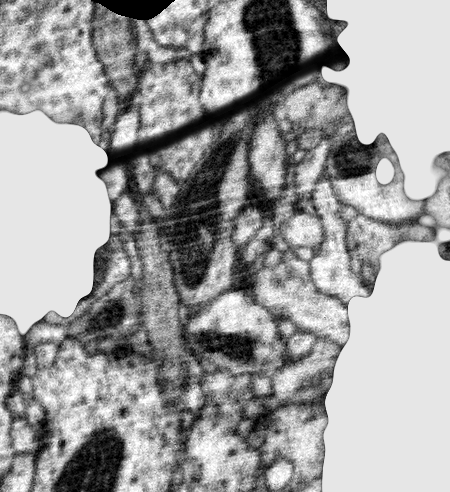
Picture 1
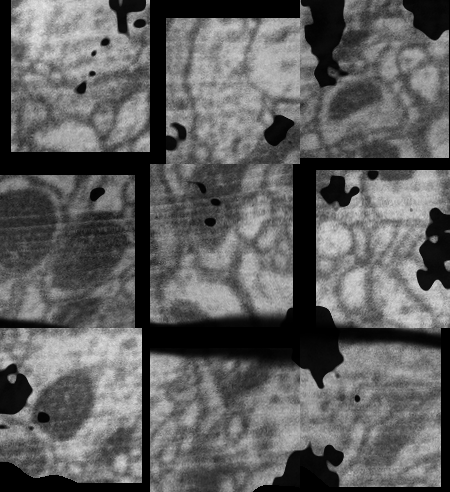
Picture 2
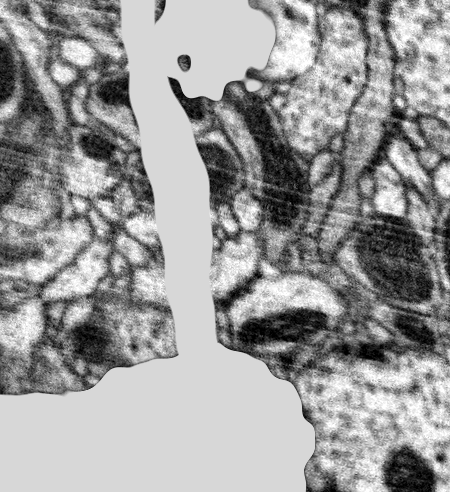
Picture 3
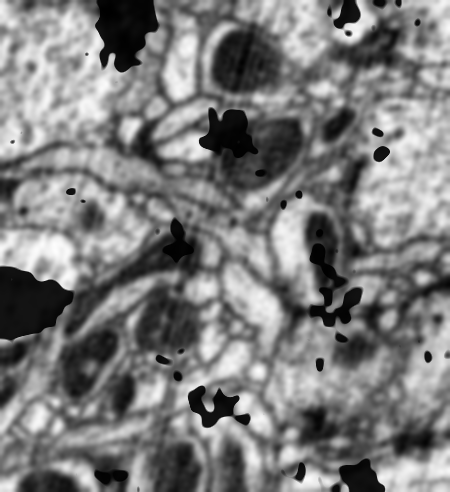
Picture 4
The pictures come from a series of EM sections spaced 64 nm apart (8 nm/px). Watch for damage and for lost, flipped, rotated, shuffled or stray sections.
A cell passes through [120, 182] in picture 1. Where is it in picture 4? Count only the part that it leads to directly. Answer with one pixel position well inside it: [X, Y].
[194, 146]

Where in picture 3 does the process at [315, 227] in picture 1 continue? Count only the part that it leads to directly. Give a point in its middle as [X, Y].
[150, 232]

